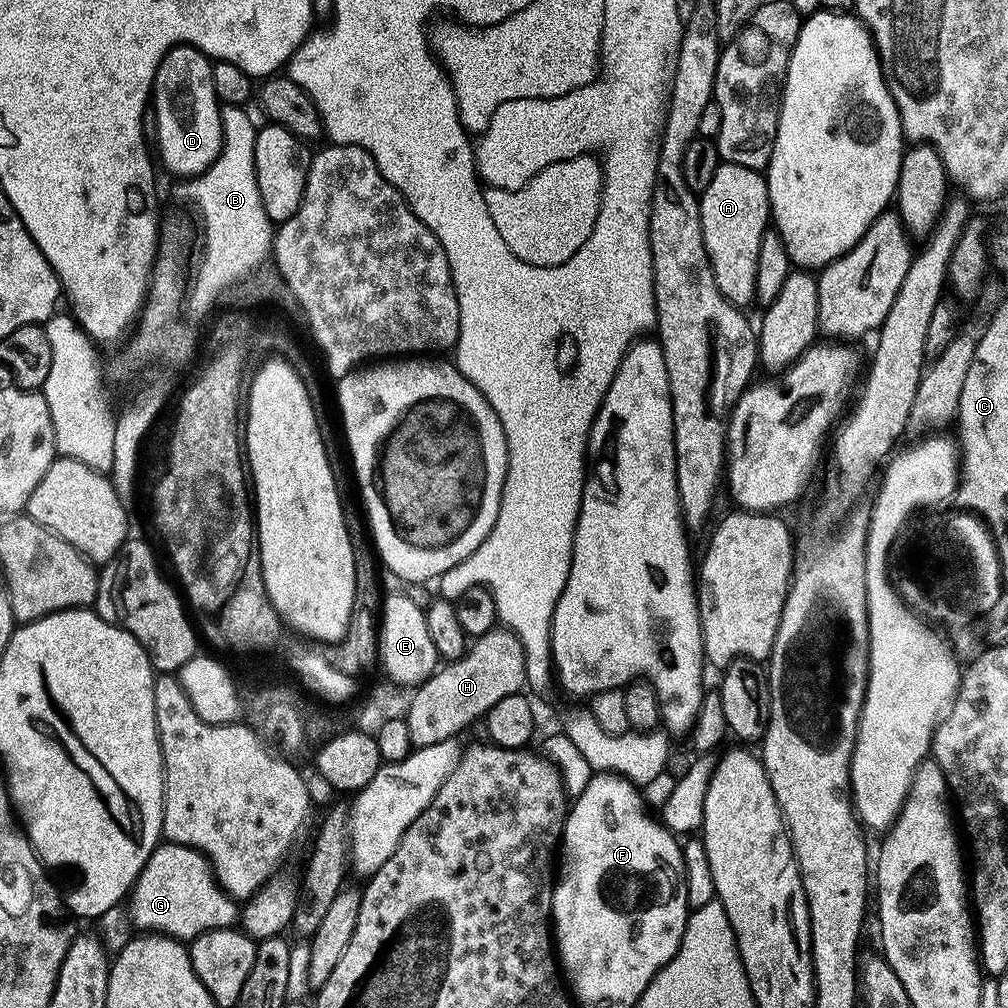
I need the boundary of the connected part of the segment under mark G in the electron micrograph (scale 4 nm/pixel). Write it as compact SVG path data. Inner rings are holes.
M161 842L132 885L126 904L131 921L148 934L190 942L211 928L230 928L240 919L241 905L225 892L212 873L212 863L197 848ZM132 900L132 901L131 901Z

